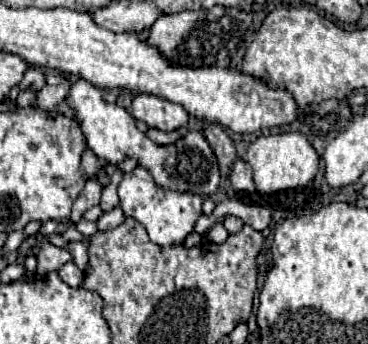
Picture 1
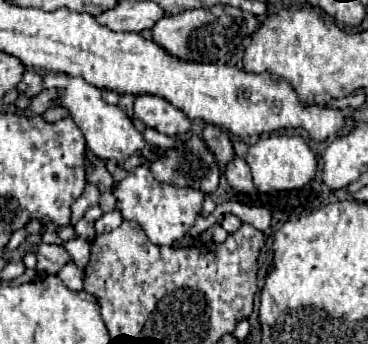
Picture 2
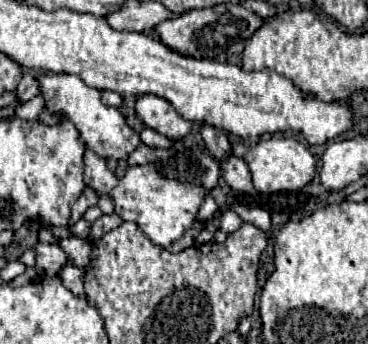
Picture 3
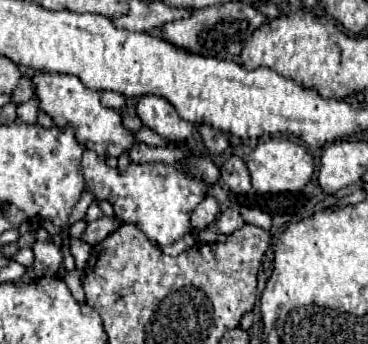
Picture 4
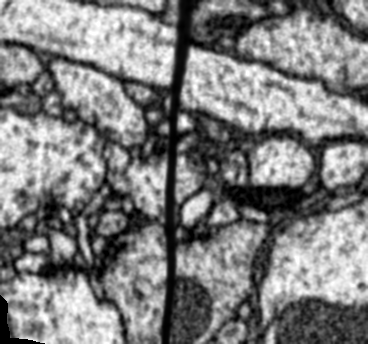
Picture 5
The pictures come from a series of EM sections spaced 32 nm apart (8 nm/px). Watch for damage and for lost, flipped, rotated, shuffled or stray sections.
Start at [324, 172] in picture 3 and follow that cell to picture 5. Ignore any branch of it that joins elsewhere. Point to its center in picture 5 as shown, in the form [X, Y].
[343, 164]

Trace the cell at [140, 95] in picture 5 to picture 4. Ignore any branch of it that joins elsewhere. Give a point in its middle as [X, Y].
[115, 101]

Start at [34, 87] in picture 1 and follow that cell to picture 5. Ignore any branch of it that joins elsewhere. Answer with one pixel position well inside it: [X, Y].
[43, 86]

